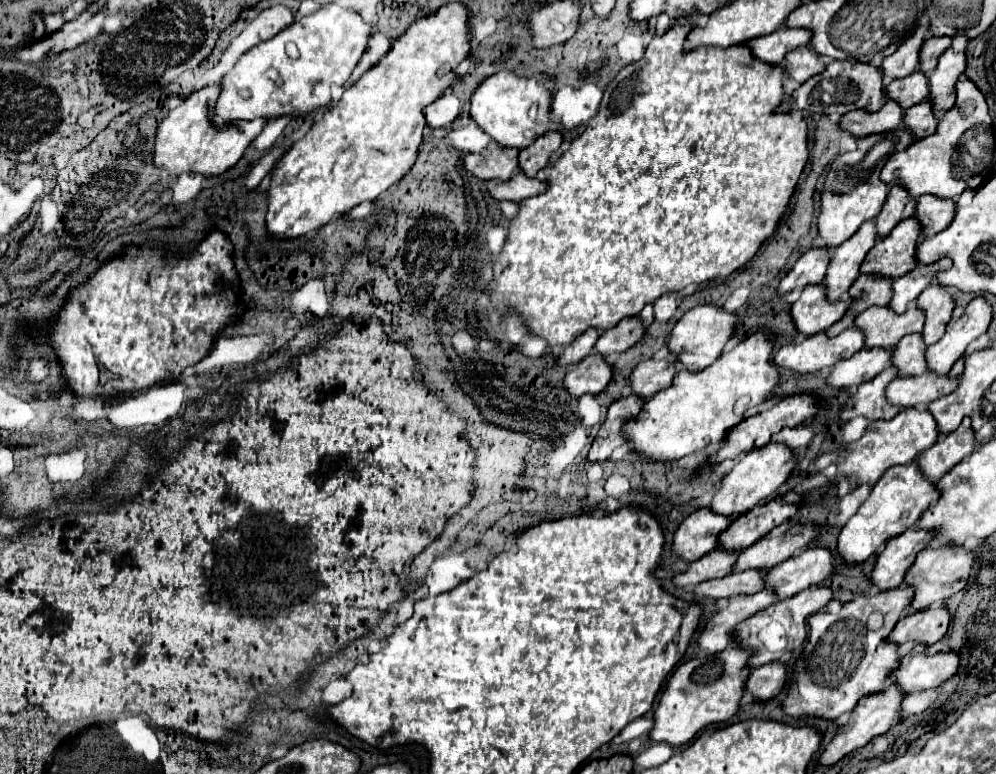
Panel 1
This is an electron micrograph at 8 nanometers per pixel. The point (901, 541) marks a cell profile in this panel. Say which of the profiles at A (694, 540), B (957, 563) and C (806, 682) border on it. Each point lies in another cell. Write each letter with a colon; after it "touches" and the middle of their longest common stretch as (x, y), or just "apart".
A: apart
B: touches (912, 563)
C: touches (890, 589)

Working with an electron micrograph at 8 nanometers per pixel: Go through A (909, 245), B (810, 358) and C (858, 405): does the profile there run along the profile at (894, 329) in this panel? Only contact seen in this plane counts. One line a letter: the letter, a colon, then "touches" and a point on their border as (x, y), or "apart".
A: apart
B: touches (862, 333)
C: apart

